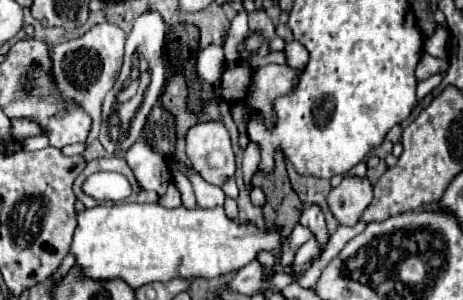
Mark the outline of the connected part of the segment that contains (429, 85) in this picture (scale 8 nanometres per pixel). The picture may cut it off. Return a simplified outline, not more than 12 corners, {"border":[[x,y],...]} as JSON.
{"border":[[443,72],[417,84],[417,100],[441,82]]}

